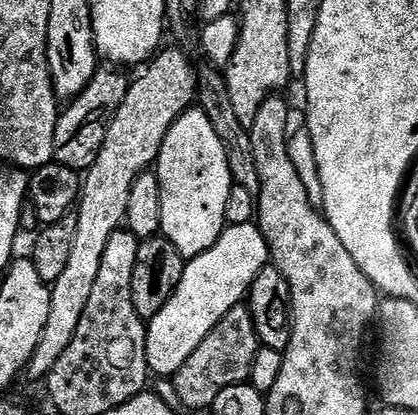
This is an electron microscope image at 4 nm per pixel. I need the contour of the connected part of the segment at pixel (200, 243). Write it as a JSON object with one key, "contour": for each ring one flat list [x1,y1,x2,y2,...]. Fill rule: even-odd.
{"contour":[[198,107,185,110,169,127,169,135,159,152,157,172,161,183,161,233,177,247,185,259,209,251,222,235,227,220,225,203,232,187,225,147,209,123,209,115]]}

